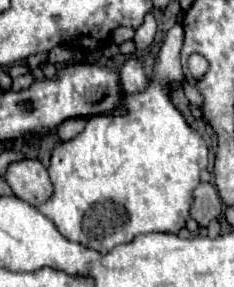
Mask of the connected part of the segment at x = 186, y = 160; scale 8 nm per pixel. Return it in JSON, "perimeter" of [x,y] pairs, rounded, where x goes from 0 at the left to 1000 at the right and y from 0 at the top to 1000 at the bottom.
{"perimeter":[[[752,77],[718,105],[709,146],[667,202],[667,286],[641,286],[607,328],[530,334],[530,362],[556,390],[538,404],[393,404],[342,474],[231,516],[205,578],[231,676],[214,697],[162,718],[162,732],[188,739],[222,780],[239,780],[248,808],[282,836],[325,836],[368,864],[462,885],[487,857],[547,850],[598,815],[761,815],[795,787],[812,760],[812,718],[829,704],[829,662],[855,641],[863,592],[889,578],[889,516],[880,495],[829,453],[812,453],[778,397],[735,369],[718,334],[726,314],[701,293],[701,279],[786,279],[769,206],[782,146],[782,91]]]}

